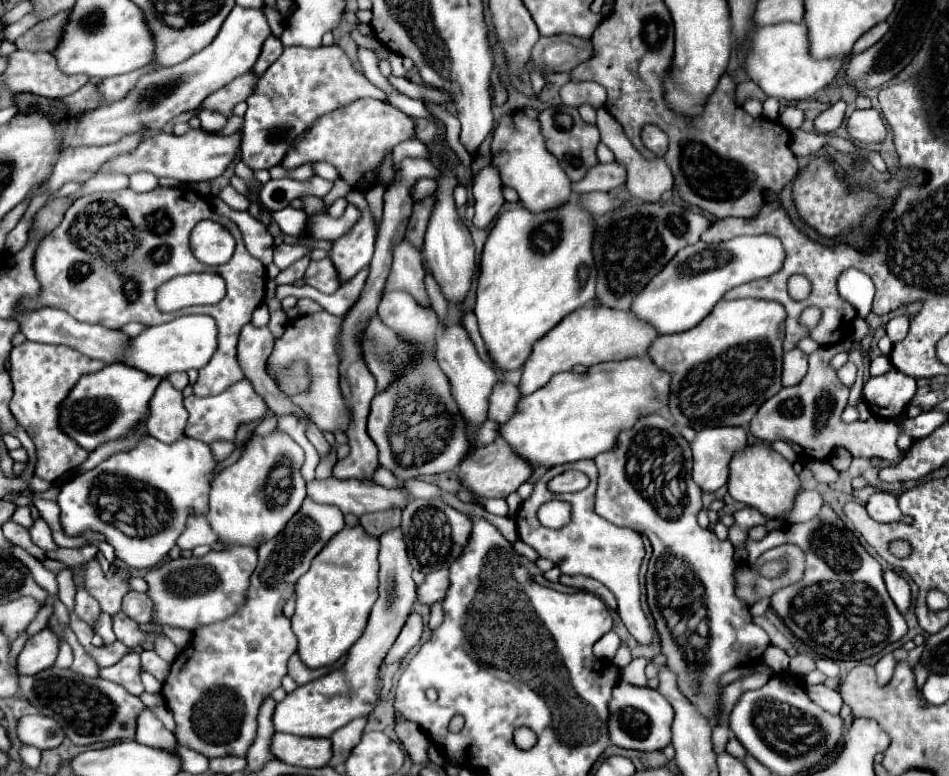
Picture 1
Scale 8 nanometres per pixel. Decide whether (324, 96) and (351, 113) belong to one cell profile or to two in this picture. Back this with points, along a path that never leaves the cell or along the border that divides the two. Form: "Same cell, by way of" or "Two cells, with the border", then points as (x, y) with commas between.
Two cells, with the border (293, 141), (314, 124), (321, 115), (335, 111), (335, 109), (339, 109), (339, 107), (345, 106), (347, 103), (364, 98), (388, 102)

